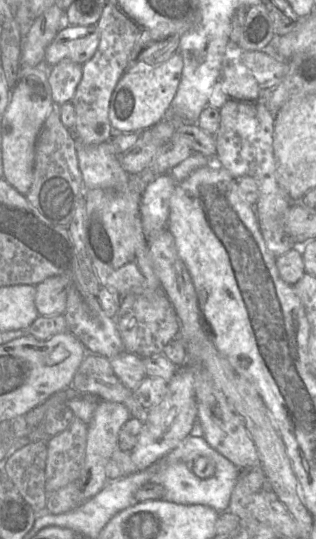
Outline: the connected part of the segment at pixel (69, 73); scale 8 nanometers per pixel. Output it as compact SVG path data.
M63 59L48 69L48 83L53 103L71 102L82 77L82 65Z

